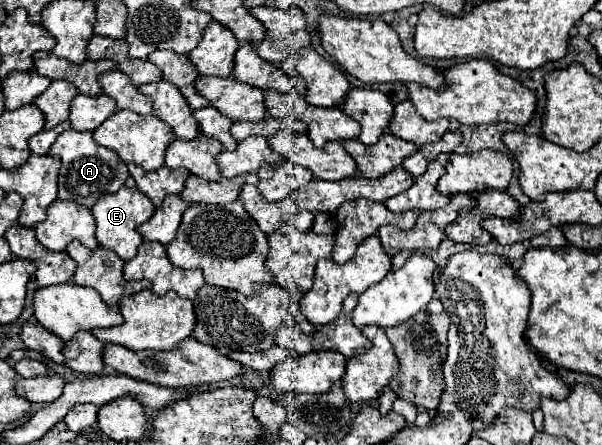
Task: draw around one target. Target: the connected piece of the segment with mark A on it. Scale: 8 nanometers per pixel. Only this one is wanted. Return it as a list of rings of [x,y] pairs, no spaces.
[[[68,129],[68,131],[60,133],[48,153],[60,157],[60,161],[62,161],[60,175],[58,175],[58,199],[76,201],[80,205],[92,207],[92,205],[96,205],[96,201],[100,197],[104,197],[108,193],[116,193],[124,185],[124,181],[130,177],[128,169],[120,161],[120,157],[112,149],[98,145],[94,141],[92,133],[88,133],[88,131],[78,133],[74,129]]]

